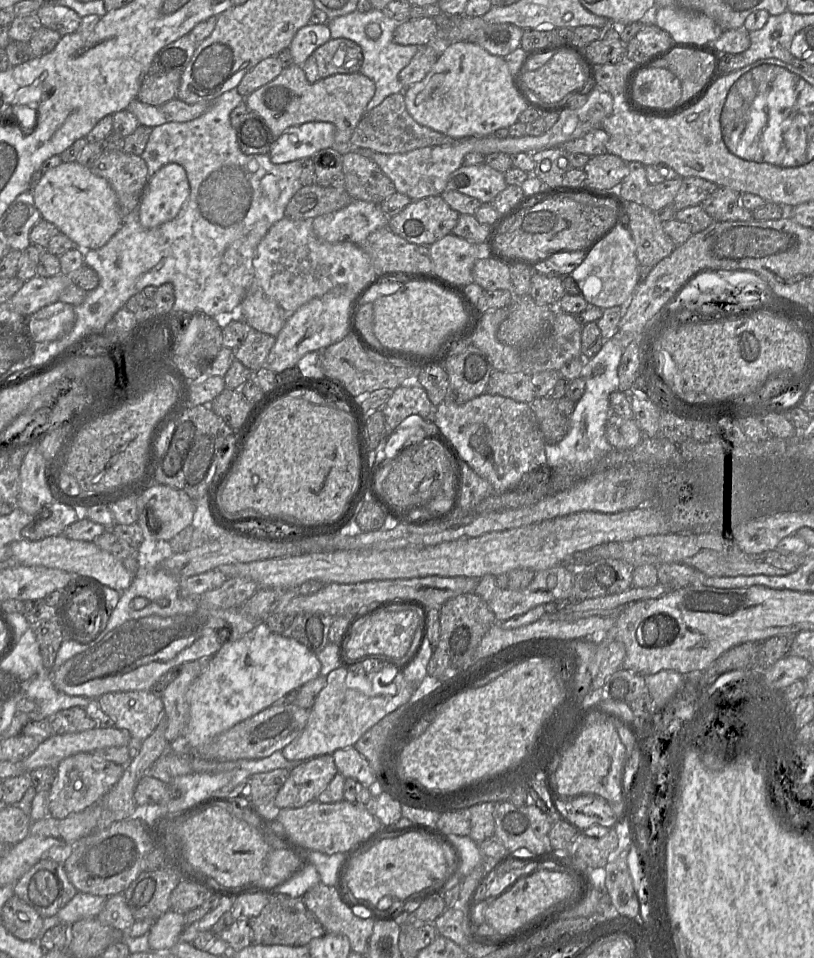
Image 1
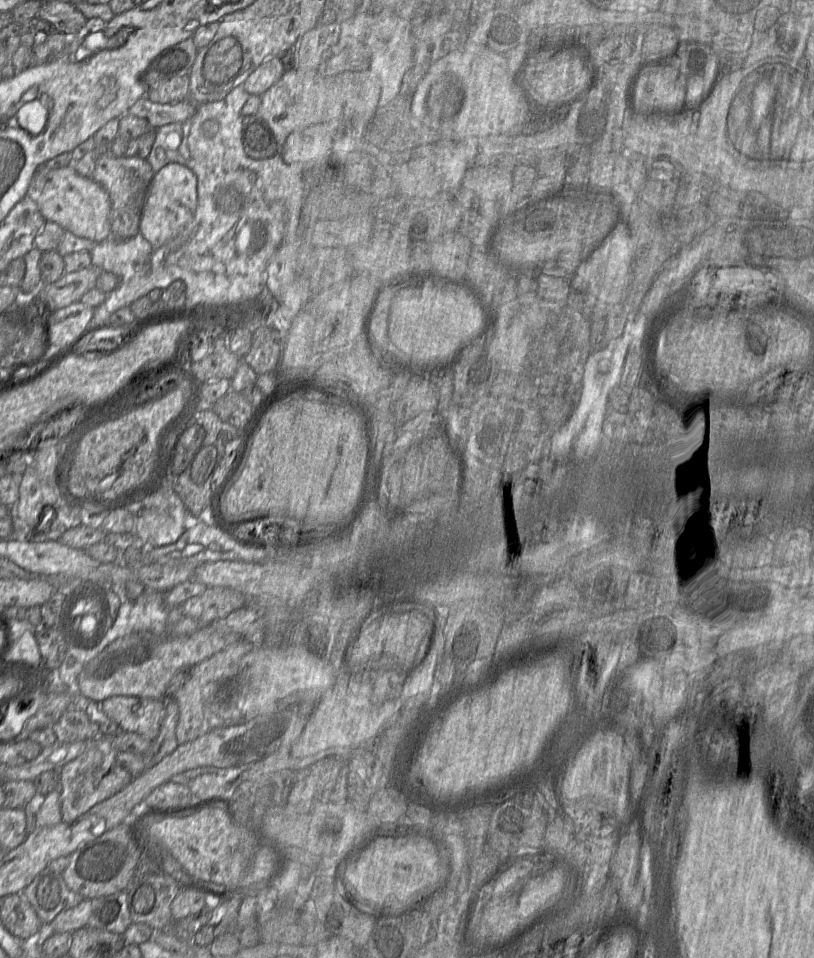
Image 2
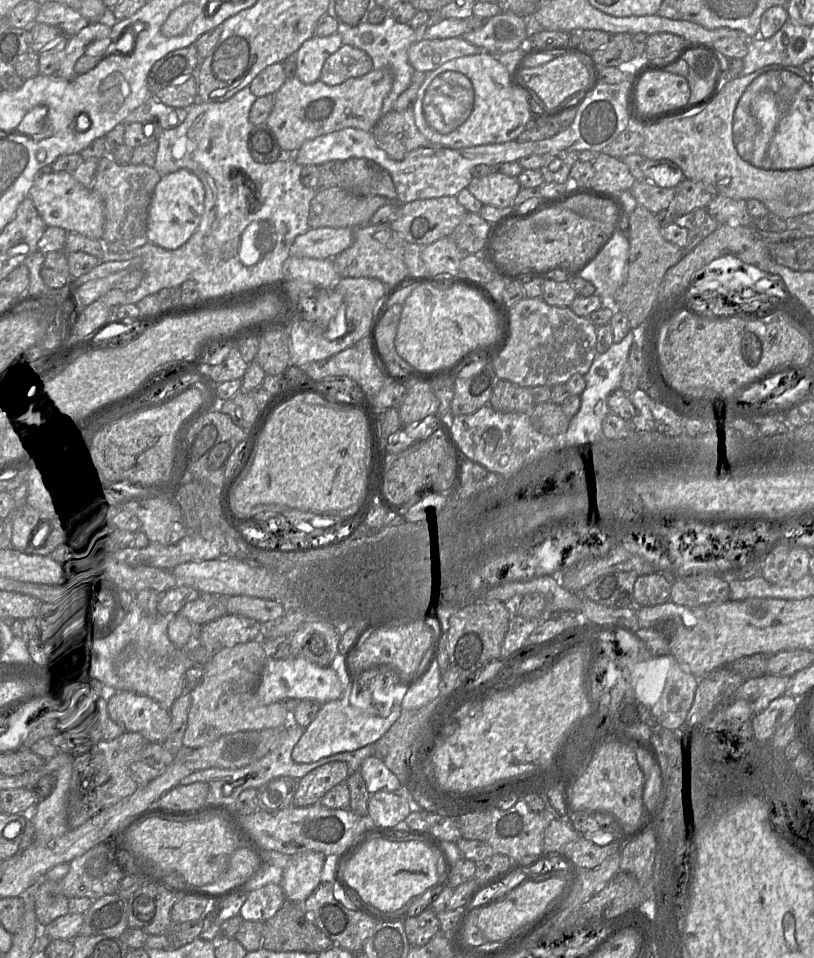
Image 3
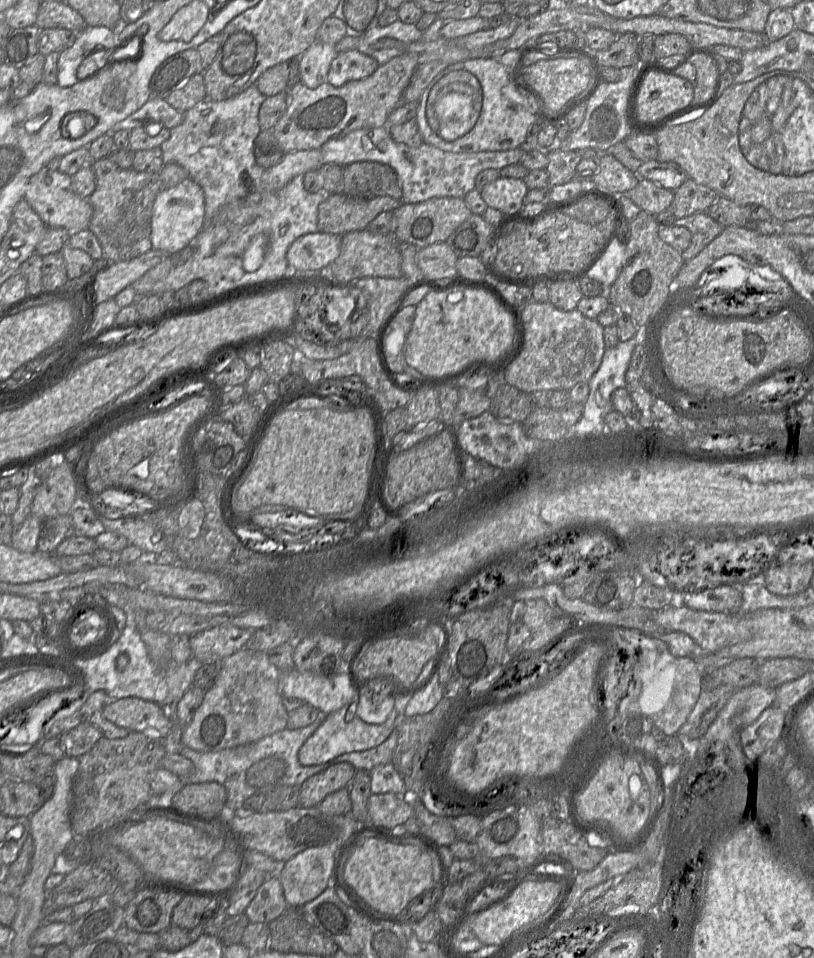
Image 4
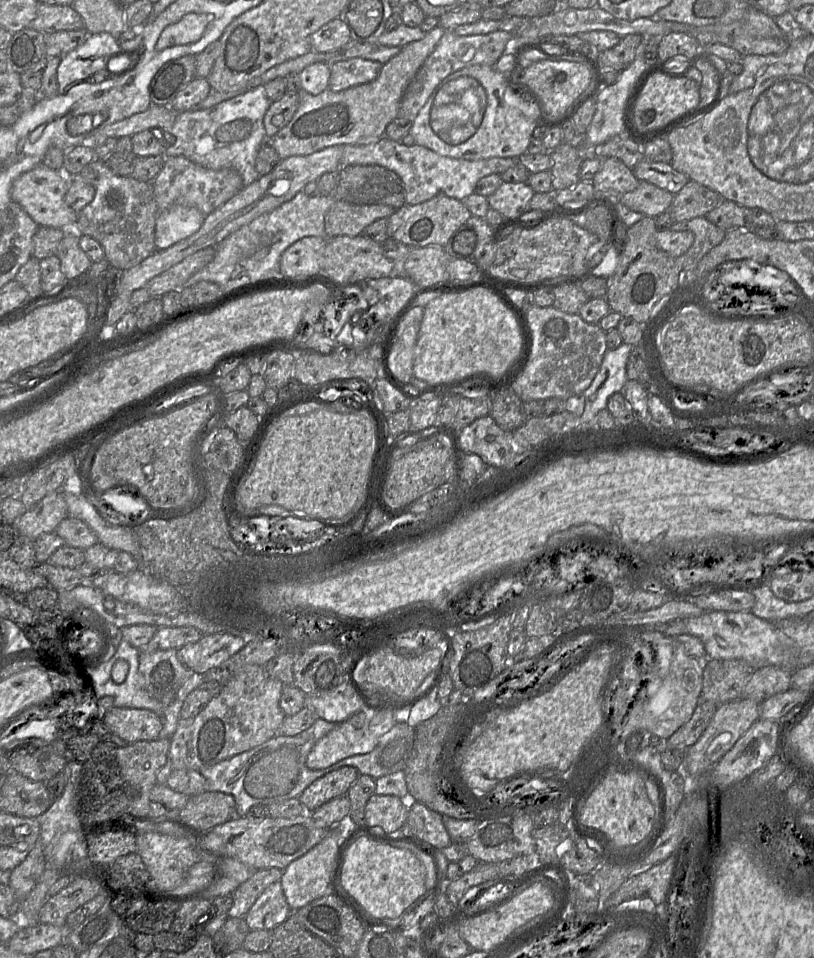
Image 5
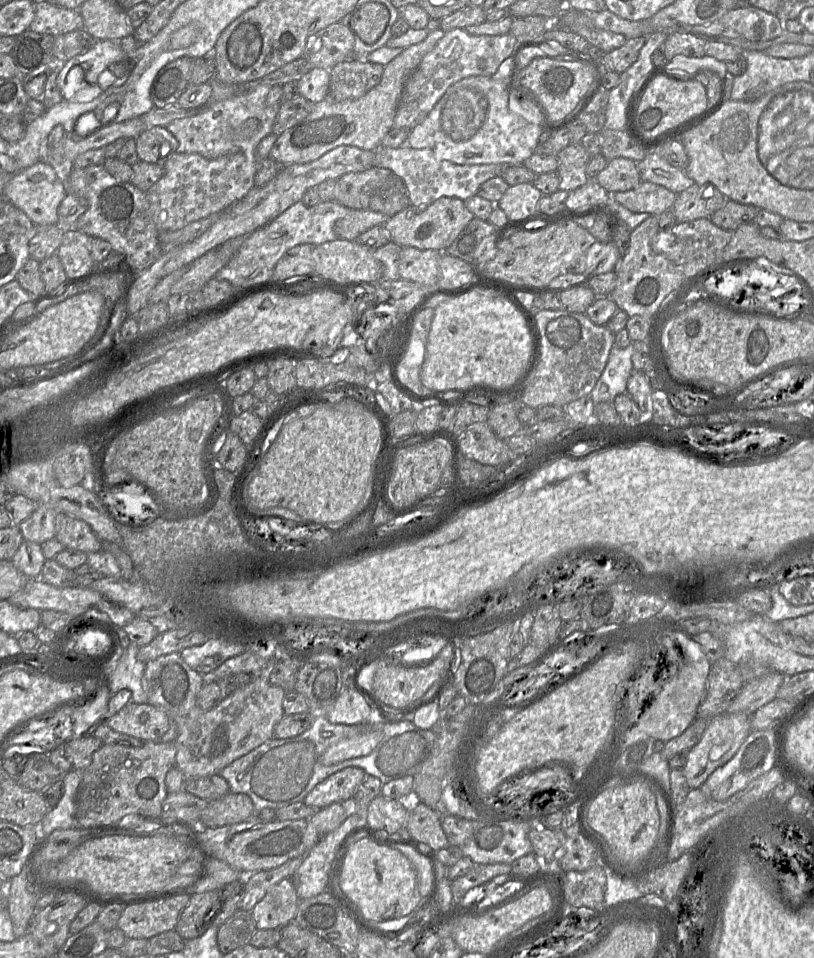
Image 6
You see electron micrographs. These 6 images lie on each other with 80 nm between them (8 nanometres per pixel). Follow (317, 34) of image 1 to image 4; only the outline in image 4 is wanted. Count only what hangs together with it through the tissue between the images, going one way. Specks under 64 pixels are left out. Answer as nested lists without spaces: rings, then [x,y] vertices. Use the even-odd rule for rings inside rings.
[[[314,41],[299,57],[300,81],[311,89],[327,82],[331,62],[338,53],[335,45]]]

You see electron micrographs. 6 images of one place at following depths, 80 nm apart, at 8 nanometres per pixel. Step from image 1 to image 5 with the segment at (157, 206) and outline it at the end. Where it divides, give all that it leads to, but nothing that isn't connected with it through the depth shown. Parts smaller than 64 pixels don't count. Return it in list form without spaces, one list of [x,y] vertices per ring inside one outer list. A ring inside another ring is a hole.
[[[174,205],[159,211],[155,226],[155,246],[165,250],[195,234],[206,215],[195,207]]]

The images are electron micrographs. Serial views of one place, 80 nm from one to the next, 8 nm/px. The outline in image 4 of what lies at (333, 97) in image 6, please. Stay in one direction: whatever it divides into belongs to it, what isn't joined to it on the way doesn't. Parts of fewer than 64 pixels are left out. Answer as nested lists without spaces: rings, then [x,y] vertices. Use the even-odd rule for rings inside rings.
[[[358,50],[341,51],[331,62],[327,82],[340,87],[349,81],[370,76],[379,66],[373,57]]]

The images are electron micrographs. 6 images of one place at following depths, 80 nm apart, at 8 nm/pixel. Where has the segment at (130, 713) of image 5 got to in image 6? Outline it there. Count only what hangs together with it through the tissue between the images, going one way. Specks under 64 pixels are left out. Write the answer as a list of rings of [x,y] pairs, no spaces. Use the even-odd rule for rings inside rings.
[[[132,701],[102,722],[116,732],[143,741],[160,741],[169,729],[169,715],[164,709]]]

